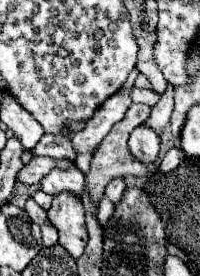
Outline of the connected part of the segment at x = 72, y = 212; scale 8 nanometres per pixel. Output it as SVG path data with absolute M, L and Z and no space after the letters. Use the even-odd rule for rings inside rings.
M57 194L49 208L49 220L59 230L59 244L77 260L87 244L85 210L73 194Z

